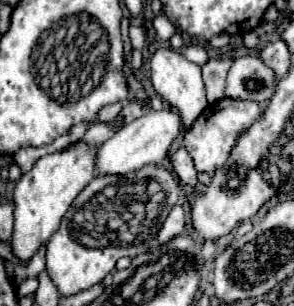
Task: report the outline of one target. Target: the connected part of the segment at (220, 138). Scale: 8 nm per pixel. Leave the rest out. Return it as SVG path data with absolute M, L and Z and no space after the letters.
M221 99L213 105L209 105L197 119L195 123L185 131L183 143L187 153L191 155L195 169L203 171L207 175L213 175L219 167L225 165L229 159L229 151L235 145L239 133L249 129L251 123L255 123L261 117L261 107L257 101L243 101L243 99Z

